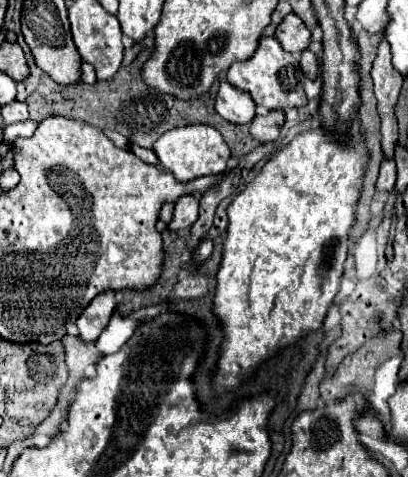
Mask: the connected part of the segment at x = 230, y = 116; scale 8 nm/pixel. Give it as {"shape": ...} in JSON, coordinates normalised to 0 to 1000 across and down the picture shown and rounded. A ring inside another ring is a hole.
{"shape":[[[542,153],[542,187],[527,208],[527,233],[561,258],[600,262],[625,245],[625,216],[600,191],[576,191],[551,170],[551,153]]]}

